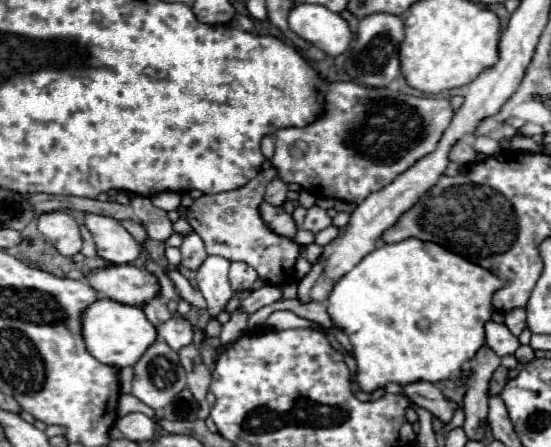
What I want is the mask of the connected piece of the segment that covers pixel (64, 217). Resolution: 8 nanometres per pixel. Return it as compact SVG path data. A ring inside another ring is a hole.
M47 212L39 216L39 232L63 256L73 256L81 250L79 224L65 212Z

